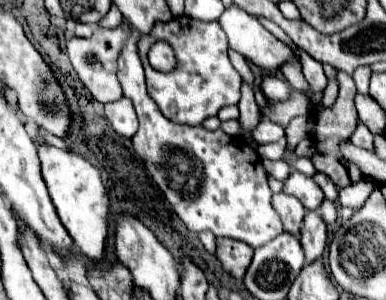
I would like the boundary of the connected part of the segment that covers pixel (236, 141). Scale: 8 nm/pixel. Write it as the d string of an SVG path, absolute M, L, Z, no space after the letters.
M125 21L125 25L129 27L129 39L121 47L117 77L123 85L125 97L129 97L133 101L137 117L139 117L139 131L133 137L133 149L143 159L149 175L153 177L157 187L163 191L163 195L171 203L173 211L187 225L187 229L191 229L195 233L209 229L209 231L213 231L215 237L237 239L237 241L251 245L253 249L275 239L279 233L283 233L283 225L281 225L277 211L271 205L273 193L267 185L267 173L263 171L261 157L249 147L247 141L243 141L239 137L229 137L221 129L209 131L201 125L199 127L185 127L185 125L173 123L167 117L163 117L157 103L153 103L153 99L147 93L145 73L143 73L143 65L141 65L139 51L137 51L137 41L139 41L141 33L135 27L131 27L127 21Z

